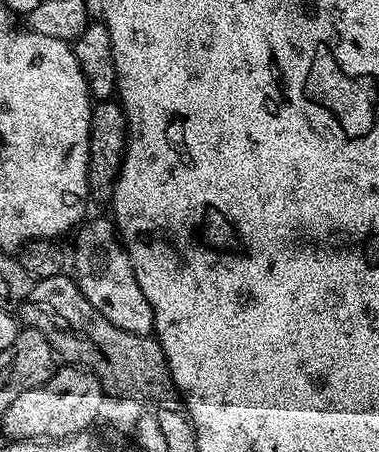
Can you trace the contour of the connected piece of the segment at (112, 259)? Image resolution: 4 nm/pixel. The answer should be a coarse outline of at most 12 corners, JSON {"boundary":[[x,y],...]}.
{"boundary":[[112,220],[76,230],[71,276],[115,327],[153,333],[153,308]]}

